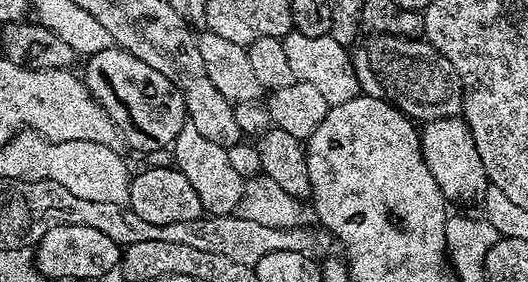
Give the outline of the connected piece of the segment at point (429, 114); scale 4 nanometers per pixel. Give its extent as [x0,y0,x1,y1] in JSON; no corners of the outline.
[366,35,462,124]

